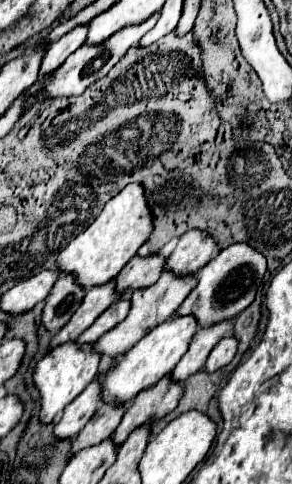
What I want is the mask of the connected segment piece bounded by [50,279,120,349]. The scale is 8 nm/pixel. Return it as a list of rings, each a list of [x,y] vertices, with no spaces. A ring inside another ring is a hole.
[[[112,279],[112,283],[90,287],[86,291],[86,297],[84,297],[82,305],[78,307],[78,311],[72,315],[72,319],[52,339],[50,349],[64,343],[64,341],[78,339],[98,319],[98,315],[102,315],[112,303],[118,301],[118,297],[120,295],[118,295],[118,289],[116,289],[116,279]]]

